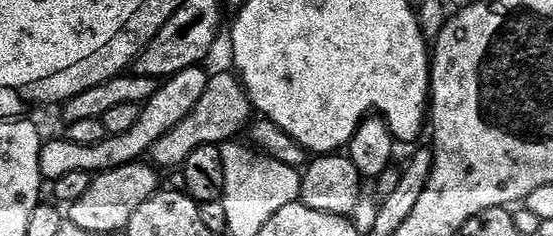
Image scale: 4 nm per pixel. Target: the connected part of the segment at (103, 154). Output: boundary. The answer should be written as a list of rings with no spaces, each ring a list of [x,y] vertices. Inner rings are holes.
[[[202,65],[185,68],[185,72],[177,72],[173,77],[166,79],[156,89],[154,96],[142,107],[139,123],[129,132],[110,135],[101,144],[92,146],[73,144],[66,140],[44,141],[43,151],[39,154],[39,167],[43,179],[53,184],[61,176],[69,176],[69,172],[85,172],[94,175],[96,172],[112,170],[115,166],[128,166],[130,162],[140,161],[151,151],[153,144],[157,144],[157,140],[165,136],[165,132],[177,128],[177,124],[181,124],[181,120],[185,120],[185,116],[189,116],[189,112],[197,108],[197,100],[205,96],[209,77],[208,71],[205,72],[203,69]]]

